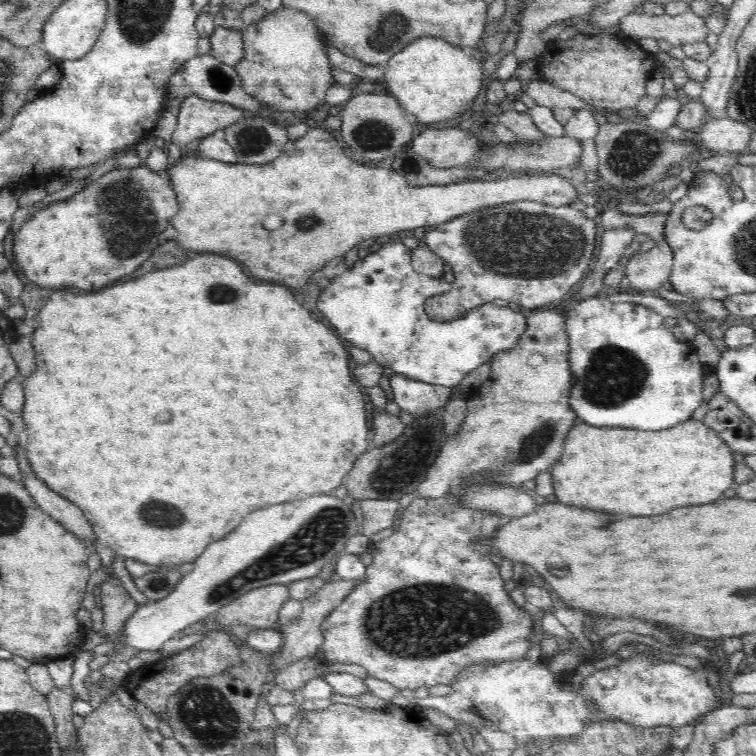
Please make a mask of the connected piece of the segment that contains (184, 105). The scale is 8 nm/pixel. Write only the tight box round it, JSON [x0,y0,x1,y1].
[171,94,243,146]

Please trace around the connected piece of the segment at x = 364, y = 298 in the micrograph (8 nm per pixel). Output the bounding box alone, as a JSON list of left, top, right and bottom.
[316,242,527,388]

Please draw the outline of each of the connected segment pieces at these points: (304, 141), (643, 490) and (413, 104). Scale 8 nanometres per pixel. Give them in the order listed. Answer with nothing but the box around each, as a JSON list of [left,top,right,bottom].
[[167,125,579,288],[549,418,738,516],[384,37,482,124]]

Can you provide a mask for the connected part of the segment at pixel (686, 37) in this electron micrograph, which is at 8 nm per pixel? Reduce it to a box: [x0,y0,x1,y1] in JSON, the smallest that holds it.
[620,10,710,47]

